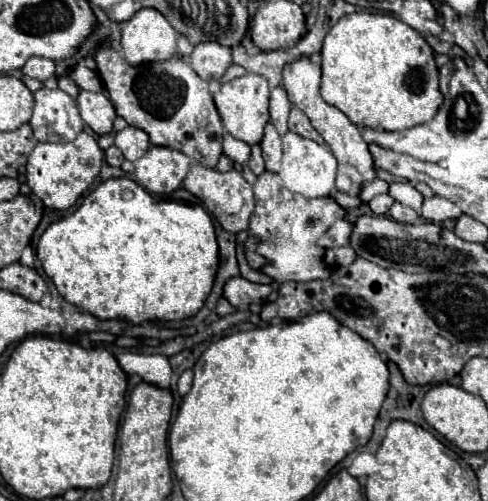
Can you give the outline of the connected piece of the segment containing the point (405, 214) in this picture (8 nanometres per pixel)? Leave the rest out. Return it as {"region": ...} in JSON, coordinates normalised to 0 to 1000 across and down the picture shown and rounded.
{"region":[[[809,403],[809,407],[801,411],[797,431],[801,431],[805,439],[814,439],[814,443],[842,443],[842,447],[859,439],[859,427],[855,427],[850,419],[842,419],[838,411],[826,411],[826,407],[818,407],[818,403]]]}

